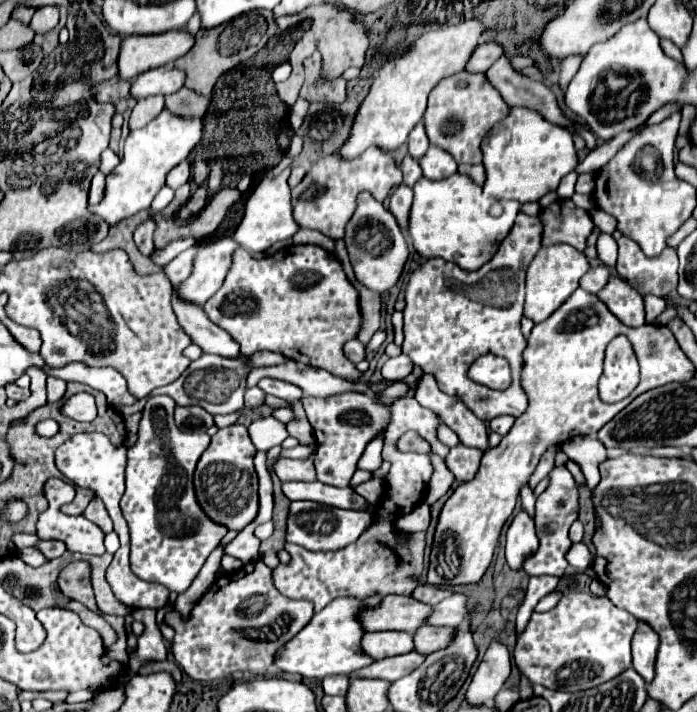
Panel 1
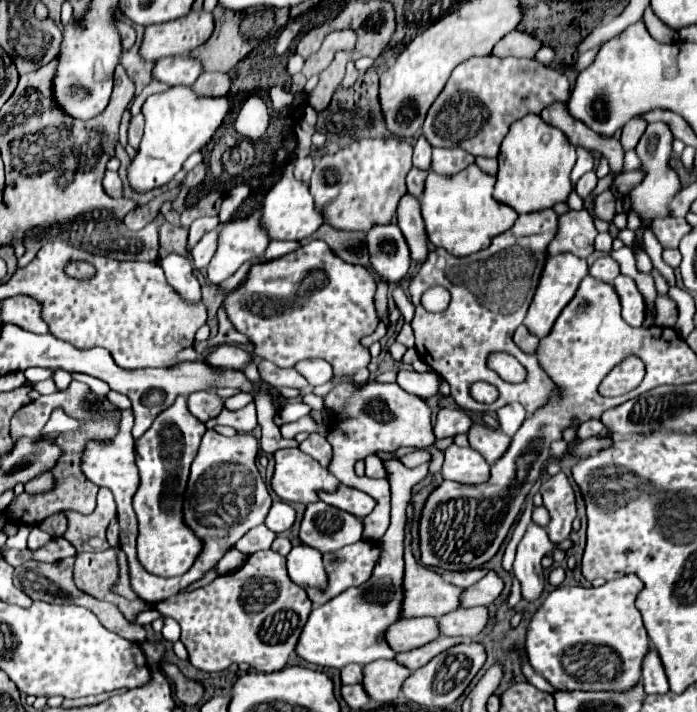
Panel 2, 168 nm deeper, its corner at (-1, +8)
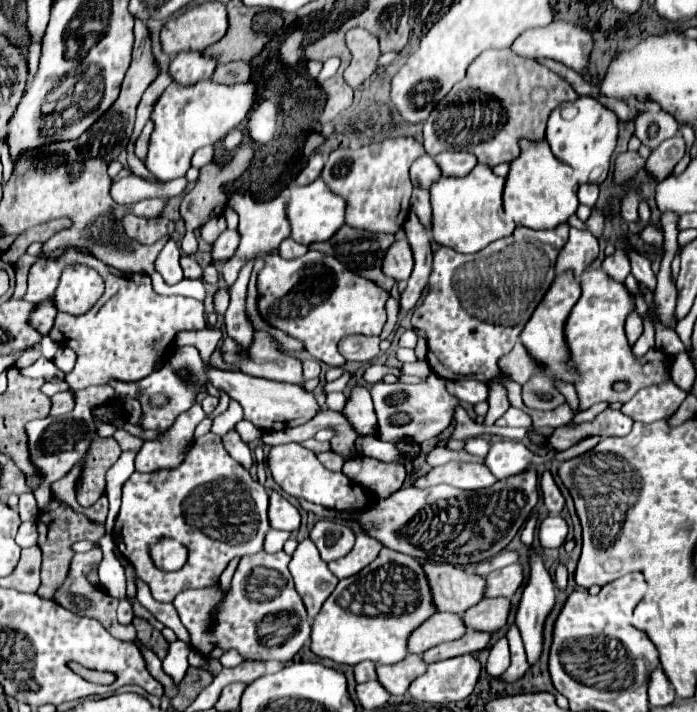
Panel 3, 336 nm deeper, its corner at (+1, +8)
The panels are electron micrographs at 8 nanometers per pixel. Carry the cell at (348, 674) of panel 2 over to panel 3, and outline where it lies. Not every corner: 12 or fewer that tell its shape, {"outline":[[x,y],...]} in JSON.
{"outline":[[376,662],[354,666],[356,682],[376,680]]}

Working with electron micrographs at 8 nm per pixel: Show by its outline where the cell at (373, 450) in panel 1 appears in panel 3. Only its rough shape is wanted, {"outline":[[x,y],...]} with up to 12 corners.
{"outline":[[382,548],[312,626],[338,664],[396,664],[436,612],[418,560]]}

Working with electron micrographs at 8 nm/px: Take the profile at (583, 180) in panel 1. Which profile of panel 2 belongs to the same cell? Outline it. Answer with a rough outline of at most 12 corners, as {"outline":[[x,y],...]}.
{"outline":[[594,170],[578,180],[576,192],[580,198],[590,196],[598,182]]}

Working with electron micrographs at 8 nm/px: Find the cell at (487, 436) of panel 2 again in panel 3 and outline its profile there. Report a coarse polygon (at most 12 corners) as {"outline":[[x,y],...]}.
{"outline":[[494,442],[486,466],[498,480],[549,462],[530,452],[522,442]]}

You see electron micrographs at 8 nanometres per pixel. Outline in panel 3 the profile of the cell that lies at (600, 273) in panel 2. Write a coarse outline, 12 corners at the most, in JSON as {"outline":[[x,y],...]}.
{"outline":[[626,248],[610,254],[602,270],[624,282],[630,274]]}

